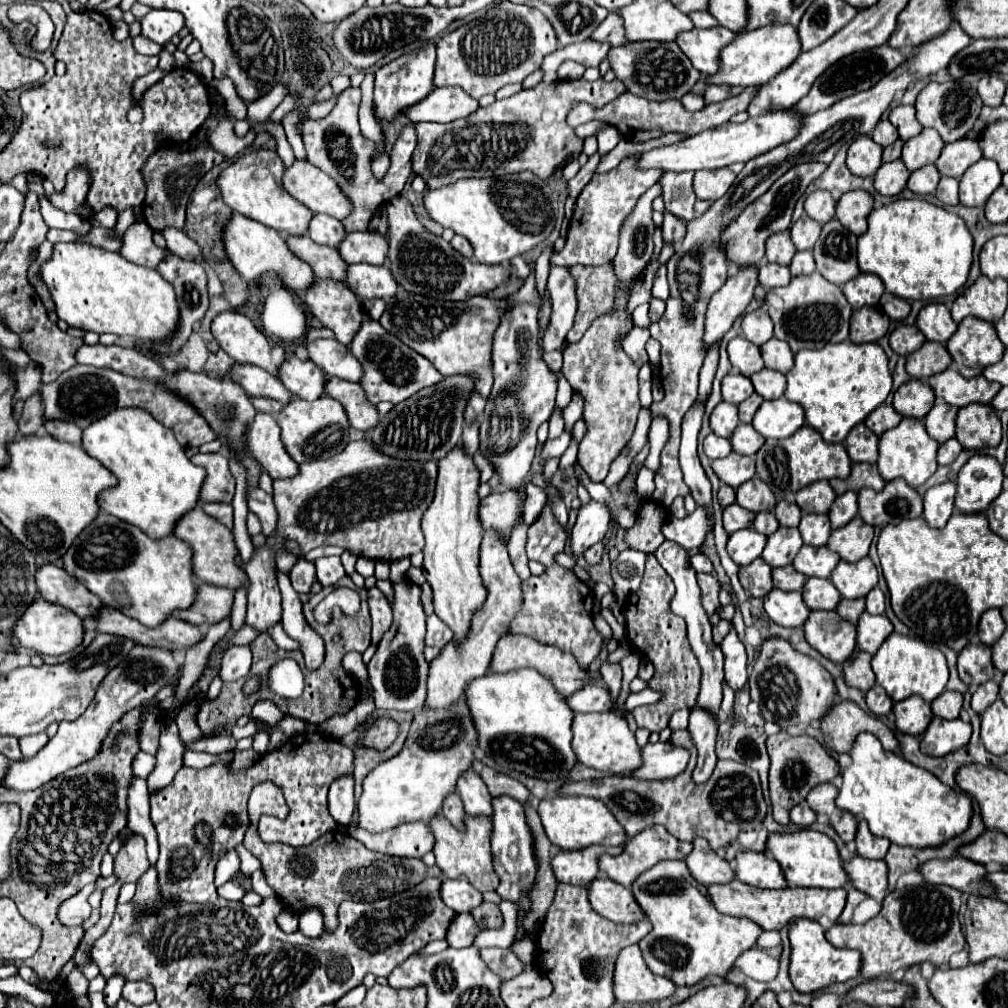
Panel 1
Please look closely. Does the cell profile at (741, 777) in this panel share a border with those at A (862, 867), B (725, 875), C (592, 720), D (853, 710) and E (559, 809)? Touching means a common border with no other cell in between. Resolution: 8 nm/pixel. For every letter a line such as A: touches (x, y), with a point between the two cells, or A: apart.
A: apart
B: touches (706, 841)
C: touches (619, 774)
D: apart
E: touches (604, 805)

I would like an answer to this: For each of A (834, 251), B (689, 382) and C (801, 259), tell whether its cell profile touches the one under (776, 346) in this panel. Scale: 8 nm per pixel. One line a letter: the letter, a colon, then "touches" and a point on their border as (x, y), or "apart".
A: apart
B: apart
C: apart

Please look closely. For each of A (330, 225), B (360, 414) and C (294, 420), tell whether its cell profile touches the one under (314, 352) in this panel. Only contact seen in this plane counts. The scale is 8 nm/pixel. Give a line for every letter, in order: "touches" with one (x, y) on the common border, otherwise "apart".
A: apart
B: touches (342, 377)
C: apart

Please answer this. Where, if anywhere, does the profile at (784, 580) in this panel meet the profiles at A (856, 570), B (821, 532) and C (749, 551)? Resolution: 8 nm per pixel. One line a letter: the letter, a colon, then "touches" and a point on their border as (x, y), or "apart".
A: apart
B: apart
C: apart

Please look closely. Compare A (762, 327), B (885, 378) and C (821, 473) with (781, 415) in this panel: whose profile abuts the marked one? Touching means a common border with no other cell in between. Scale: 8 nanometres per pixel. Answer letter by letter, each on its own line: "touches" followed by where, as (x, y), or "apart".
A: apart
B: touches (800, 405)
C: touches (788, 436)

